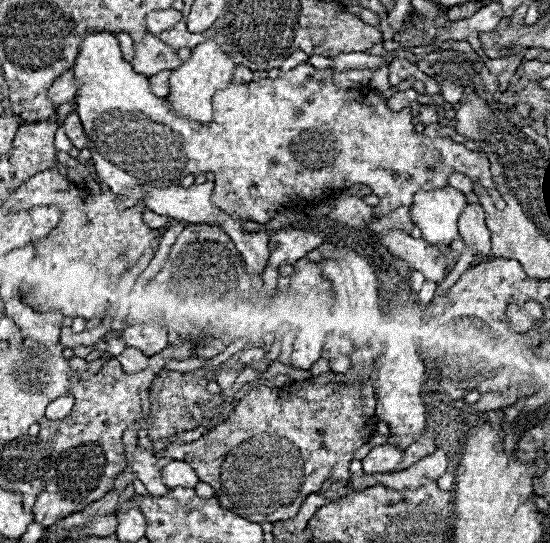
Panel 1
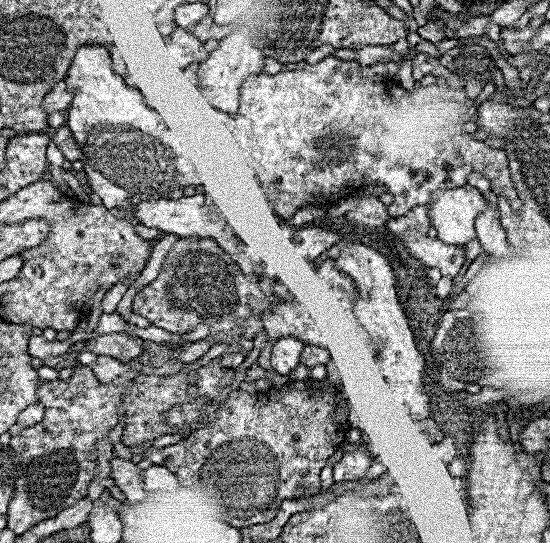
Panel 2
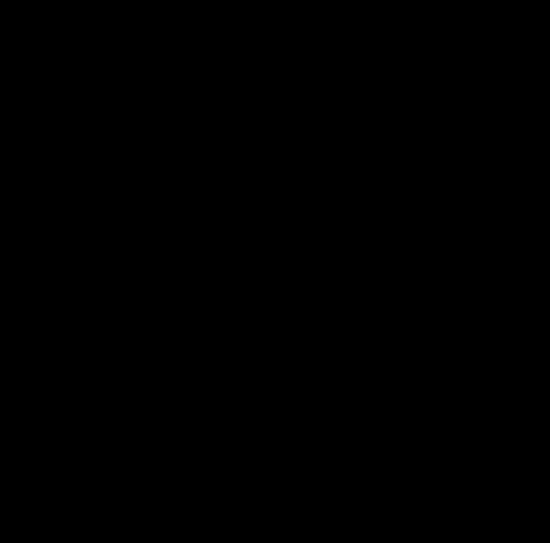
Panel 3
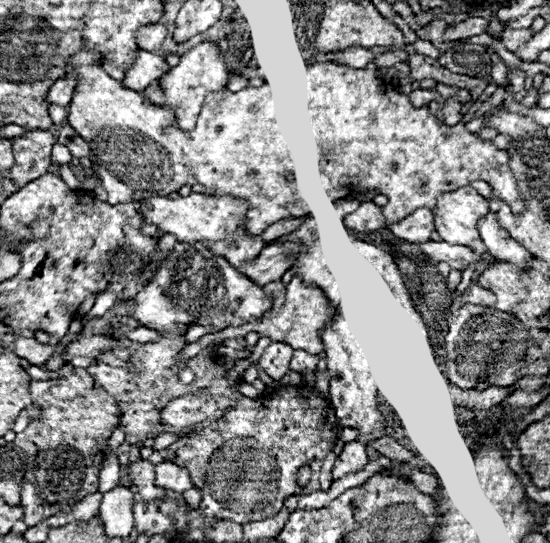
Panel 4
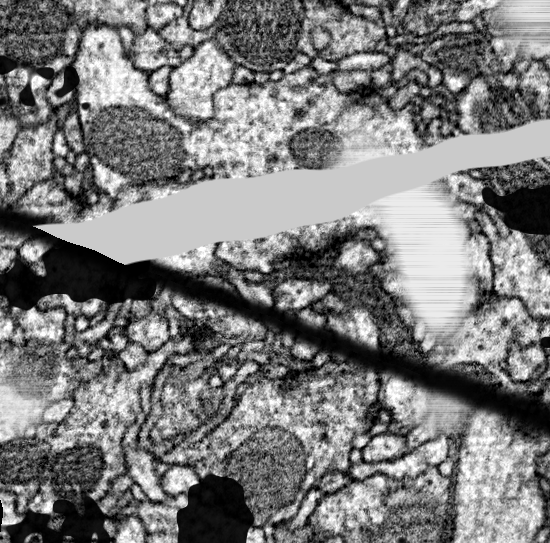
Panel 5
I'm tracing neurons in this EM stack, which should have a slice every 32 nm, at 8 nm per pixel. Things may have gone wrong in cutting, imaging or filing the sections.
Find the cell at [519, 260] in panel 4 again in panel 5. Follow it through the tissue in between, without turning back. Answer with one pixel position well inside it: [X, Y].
[475, 255]

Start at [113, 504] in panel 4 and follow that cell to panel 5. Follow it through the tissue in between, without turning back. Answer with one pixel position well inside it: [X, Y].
[131, 536]

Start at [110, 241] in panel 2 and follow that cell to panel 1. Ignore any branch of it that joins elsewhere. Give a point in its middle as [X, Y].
[96, 232]

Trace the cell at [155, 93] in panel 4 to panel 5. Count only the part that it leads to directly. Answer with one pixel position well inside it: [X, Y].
[158, 81]

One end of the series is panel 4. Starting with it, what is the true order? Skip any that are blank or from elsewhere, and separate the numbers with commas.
4, 2, 1, 5

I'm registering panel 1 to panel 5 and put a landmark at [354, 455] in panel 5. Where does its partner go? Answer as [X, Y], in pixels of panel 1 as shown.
[355, 465]

